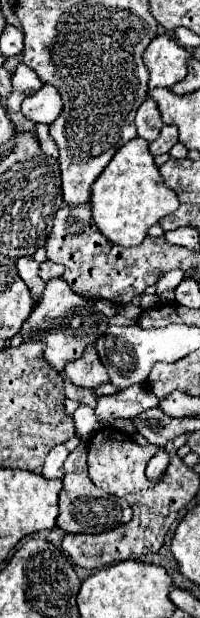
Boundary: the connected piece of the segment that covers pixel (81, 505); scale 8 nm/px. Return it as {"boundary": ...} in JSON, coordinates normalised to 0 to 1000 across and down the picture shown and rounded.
{"boundary":[[[405,714],[375,730],[345,733],[315,769],[315,791],[295,798],[295,837],[285,850],[325,862],[525,862],[595,850],[625,850],[655,843],[665,830],[625,807],[585,807],[515,791],[485,791],[475,782],[435,772],[435,717]]]}

